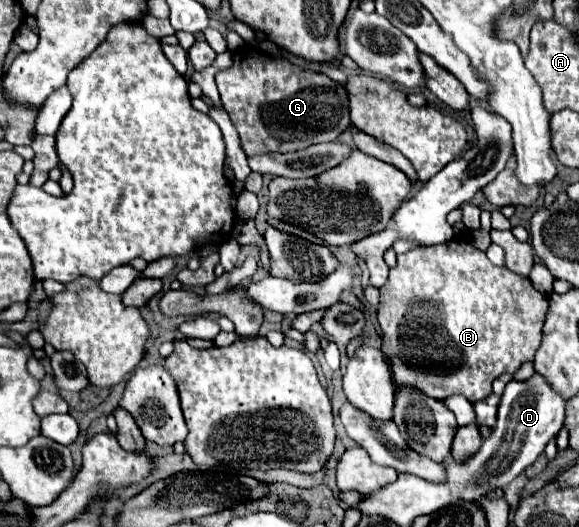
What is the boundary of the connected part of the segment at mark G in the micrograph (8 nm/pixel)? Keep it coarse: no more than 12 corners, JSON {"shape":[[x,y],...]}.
{"shape":[[250,47],[216,73],[246,155],[348,129],[346,91]]}

